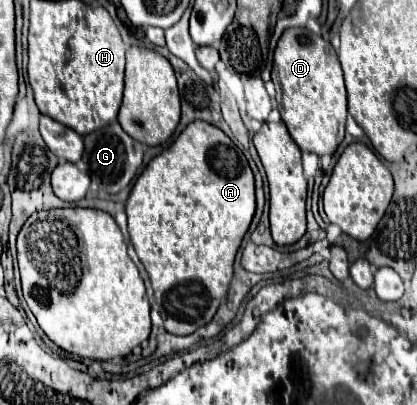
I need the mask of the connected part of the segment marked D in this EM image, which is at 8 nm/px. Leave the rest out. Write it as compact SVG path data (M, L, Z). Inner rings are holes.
M287 29L281 35L281 41L277 43L273 55L271 80L275 85L275 99L279 106L281 119L293 141L299 145L301 151L311 151L321 155L331 155L339 147L339 143L345 137L345 119L347 119L347 93L343 85L343 71L337 59L335 49L329 41L325 41L321 35L311 33L309 29Z

